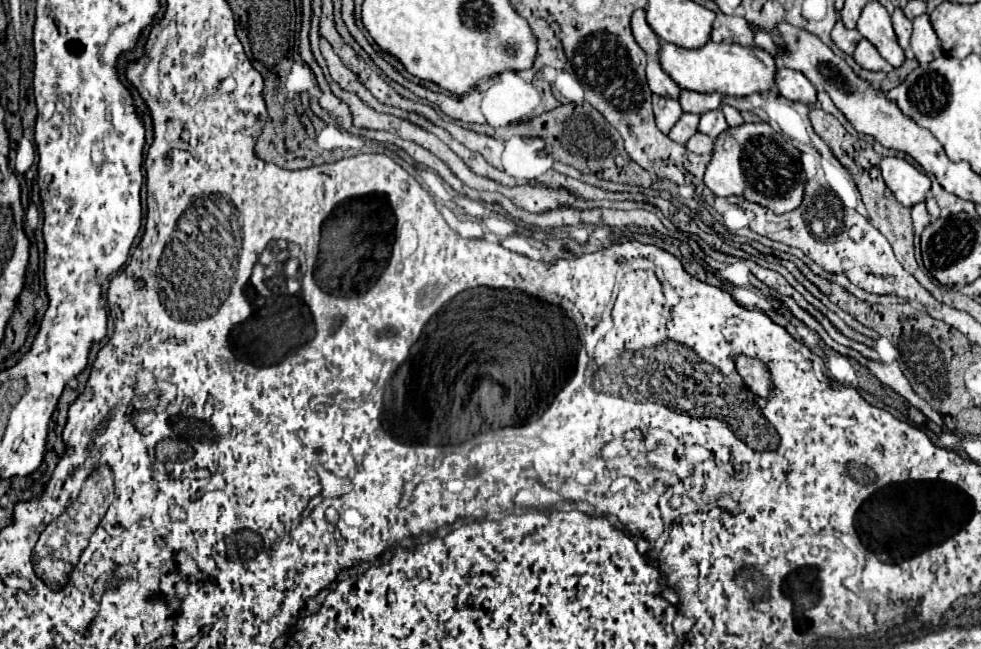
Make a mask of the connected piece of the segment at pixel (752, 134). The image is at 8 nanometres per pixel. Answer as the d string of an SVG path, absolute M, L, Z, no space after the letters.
M765 122L729 128L715 140L705 184L715 196L743 196L775 214L787 214L801 206L805 194L801 152Z

